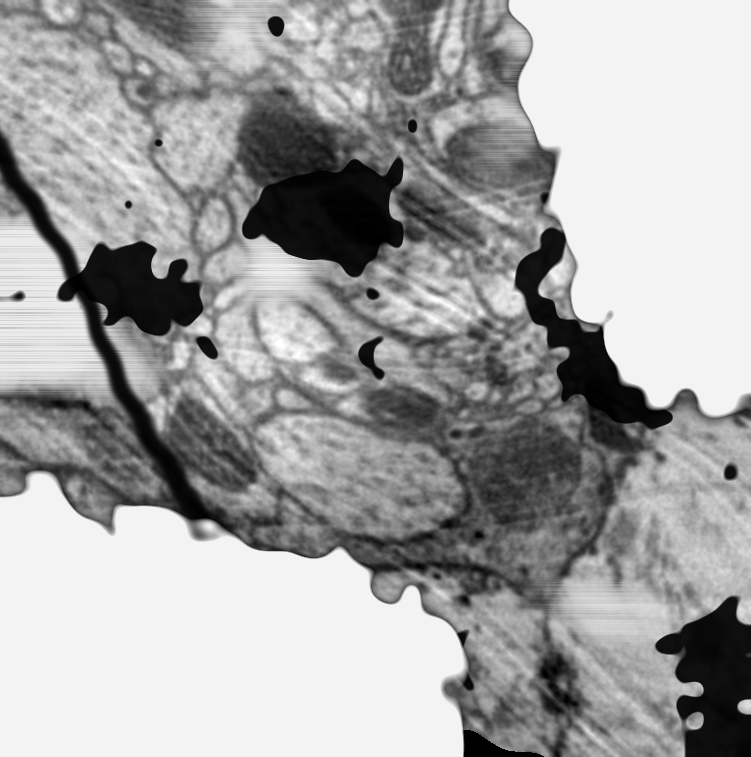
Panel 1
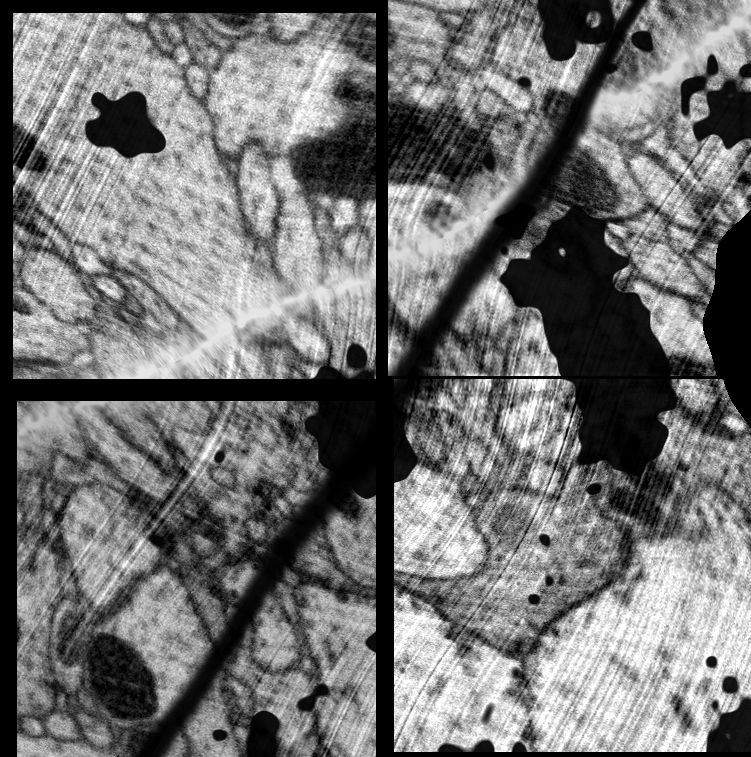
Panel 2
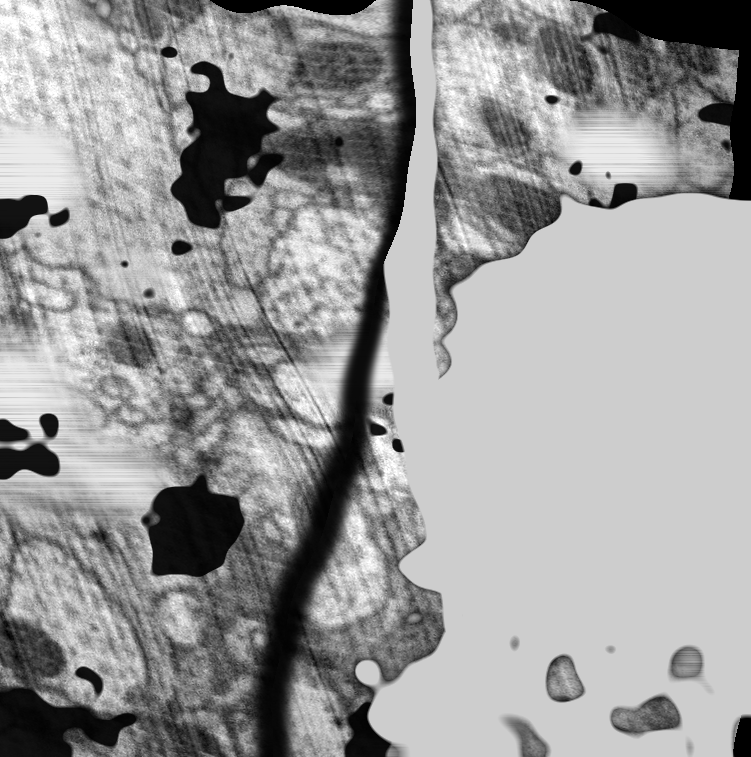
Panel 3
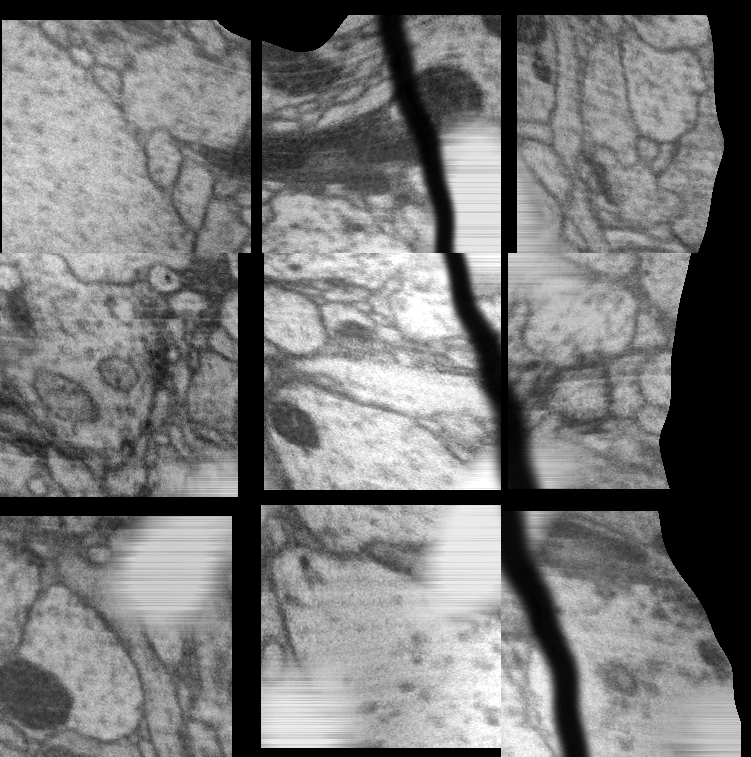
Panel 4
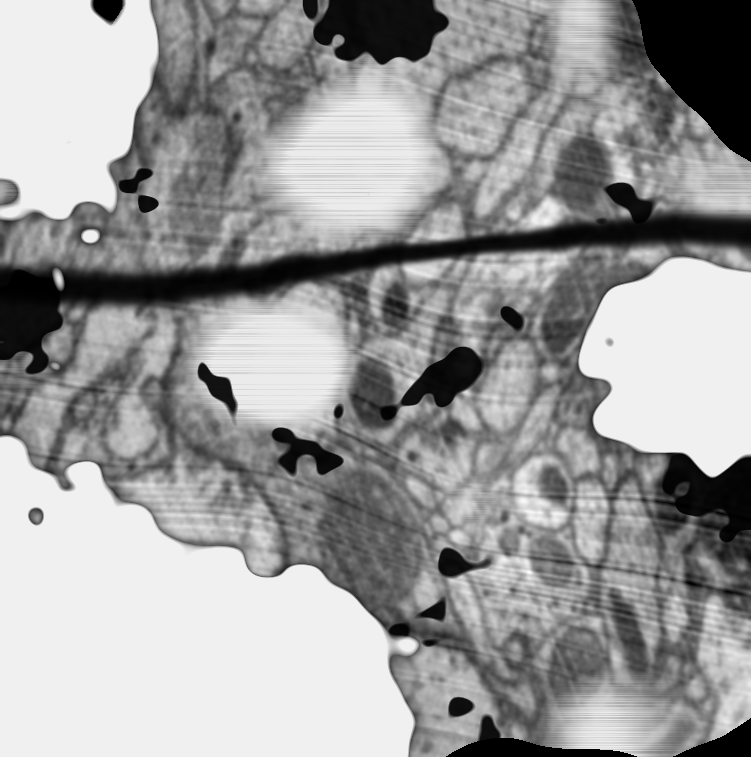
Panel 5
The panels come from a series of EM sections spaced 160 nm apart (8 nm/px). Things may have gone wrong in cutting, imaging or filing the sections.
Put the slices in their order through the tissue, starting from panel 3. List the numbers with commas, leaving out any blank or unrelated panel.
3, 4, 2, 1, 5

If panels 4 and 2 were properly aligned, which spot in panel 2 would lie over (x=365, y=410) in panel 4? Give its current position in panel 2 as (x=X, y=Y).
(x=425, y=481)

